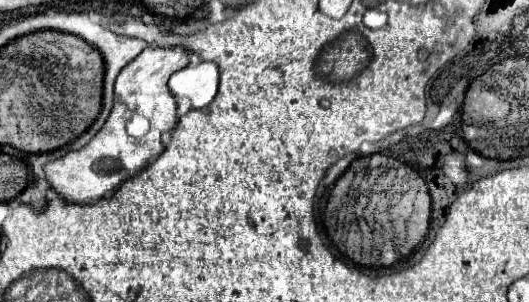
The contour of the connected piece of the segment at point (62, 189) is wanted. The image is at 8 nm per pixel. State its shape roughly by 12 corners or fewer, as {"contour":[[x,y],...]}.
{"contour":[[149,46],[115,80],[81,150],[43,166],[65,202],[95,202],[163,152],[179,46]]}

